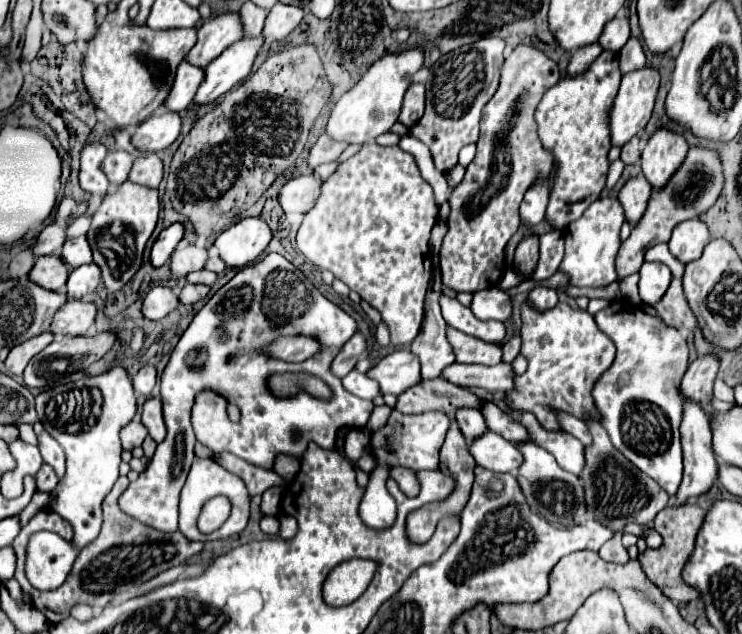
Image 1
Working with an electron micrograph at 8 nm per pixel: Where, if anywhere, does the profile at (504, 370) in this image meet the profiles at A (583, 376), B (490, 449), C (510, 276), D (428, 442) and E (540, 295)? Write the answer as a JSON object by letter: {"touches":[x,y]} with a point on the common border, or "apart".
{"A":{"touches":[512,384]},"B":"apart","C":"apart","D":"apart","E":"apart"}

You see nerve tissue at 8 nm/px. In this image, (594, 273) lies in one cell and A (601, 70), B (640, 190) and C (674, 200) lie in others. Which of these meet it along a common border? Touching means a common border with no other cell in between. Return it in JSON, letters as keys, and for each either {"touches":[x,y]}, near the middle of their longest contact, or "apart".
{"A":{"touches":[583,212]},"B":{"touches":[622,208]},"C":{"touches":[615,260]}}

